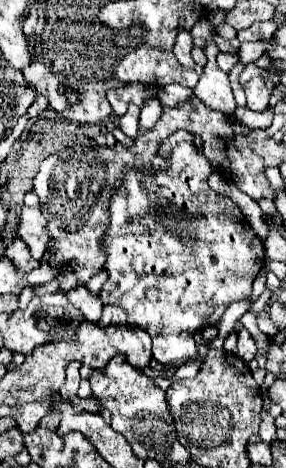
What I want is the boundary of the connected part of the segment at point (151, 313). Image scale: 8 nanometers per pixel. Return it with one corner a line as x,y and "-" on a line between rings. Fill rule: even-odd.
176,130
166,142
162,142
158,156
168,160
168,166
162,170
130,170
122,182
122,190
110,200
110,226
102,238
102,250
106,254
106,274
108,282
102,286
98,298
104,306
120,306
128,314
128,324
146,330
152,338
152,358
162,366
172,366
196,358
196,340
194,334
200,328
214,326
220,322
228,304
246,300
252,294
252,282
264,266
264,244
252,232
250,224
242,216
240,208
222,194
216,194
208,186
210,162
204,154
194,150
194,136
186,130
-
158,206
178,206
186,210
194,222
190,230
196,234
192,238
178,238
170,234
154,214

